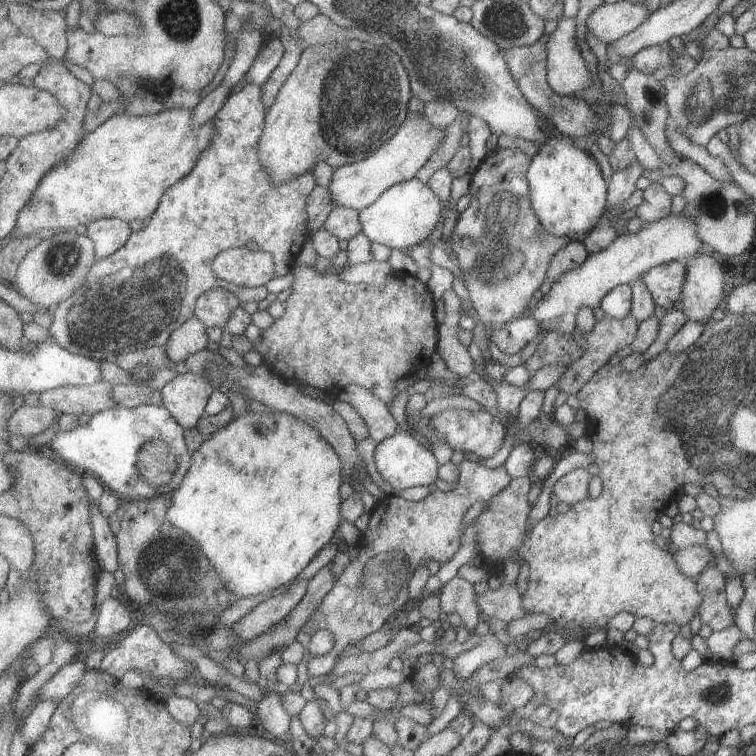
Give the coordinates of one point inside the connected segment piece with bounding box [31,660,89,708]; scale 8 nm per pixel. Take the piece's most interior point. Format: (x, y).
(65, 682)

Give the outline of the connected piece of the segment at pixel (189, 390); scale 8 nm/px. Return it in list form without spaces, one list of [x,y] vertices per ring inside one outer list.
[[[193,372],[177,374],[161,390],[164,405],[185,429],[192,429],[203,418],[207,402],[216,388],[211,381]]]

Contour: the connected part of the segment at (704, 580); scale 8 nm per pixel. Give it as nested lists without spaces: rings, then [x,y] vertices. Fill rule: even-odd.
[[[711,562],[695,578],[696,589],[701,596],[701,604],[697,607],[702,625],[707,625],[712,631],[722,631],[734,625],[734,614],[732,608],[726,603],[724,591],[724,574]]]

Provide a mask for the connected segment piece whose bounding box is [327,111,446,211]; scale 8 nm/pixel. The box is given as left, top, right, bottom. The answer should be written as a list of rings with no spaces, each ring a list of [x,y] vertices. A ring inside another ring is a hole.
[[[409,111],[409,118],[405,120],[399,132],[388,142],[385,143],[375,154],[369,158],[363,159],[359,163],[351,163],[339,167],[333,173],[328,190],[330,193],[331,203],[336,206],[349,207],[362,211],[374,202],[377,202],[392,186],[408,181],[418,176],[421,167],[428,163],[428,160],[435,154],[437,147],[444,142],[446,129],[434,127],[432,122],[424,113],[413,115]]]

